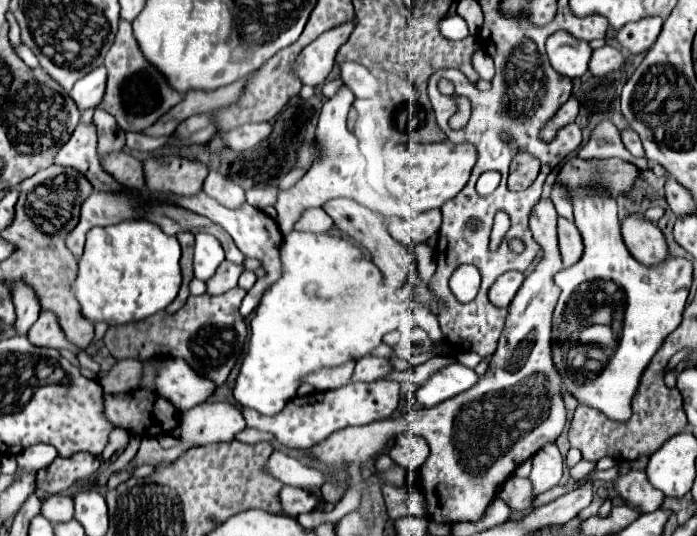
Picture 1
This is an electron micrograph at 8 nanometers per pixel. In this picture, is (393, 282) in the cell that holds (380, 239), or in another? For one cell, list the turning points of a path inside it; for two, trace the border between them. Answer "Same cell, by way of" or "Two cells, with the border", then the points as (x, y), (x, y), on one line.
Same cell, by way of (390, 261)

